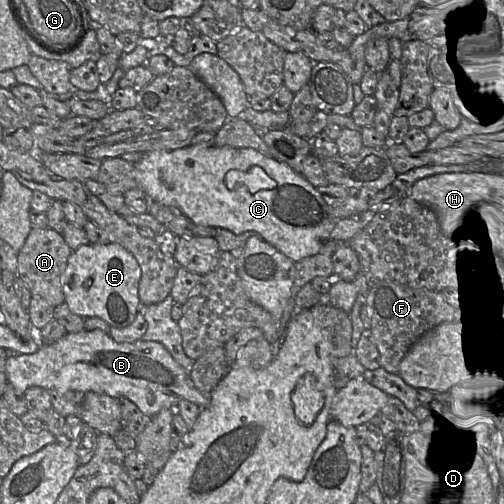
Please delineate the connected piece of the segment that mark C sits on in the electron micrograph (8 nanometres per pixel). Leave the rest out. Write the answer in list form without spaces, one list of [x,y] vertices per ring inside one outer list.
[[[189,145],[172,151],[154,150],[143,154],[134,169],[139,188],[150,200],[172,208],[196,225],[224,228],[234,234],[256,232],[294,262],[318,254],[339,220],[331,217],[329,206],[305,177],[252,148]]]

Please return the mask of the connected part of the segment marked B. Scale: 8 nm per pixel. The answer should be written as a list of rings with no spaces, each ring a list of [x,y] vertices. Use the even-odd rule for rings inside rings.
[[[99,329],[68,333],[55,343],[43,344],[35,353],[8,357],[6,373],[8,384],[11,384],[16,392],[25,393],[32,386],[58,392],[75,391],[81,394],[93,391],[107,394],[116,399],[127,398],[150,417],[155,416],[162,409],[175,409],[181,400],[191,401],[201,409],[210,402],[209,395],[194,387],[189,374],[174,360],[163,344],[143,340],[133,343],[118,343]]]

